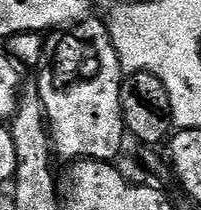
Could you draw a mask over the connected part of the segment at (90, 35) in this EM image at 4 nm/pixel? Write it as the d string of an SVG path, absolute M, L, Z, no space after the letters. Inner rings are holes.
M92 18L55 38L55 45L50 45L37 72L39 97L47 111L54 151L58 155L60 152L67 162L114 161L124 151L121 86L125 73L113 46L110 27L99 18Z

